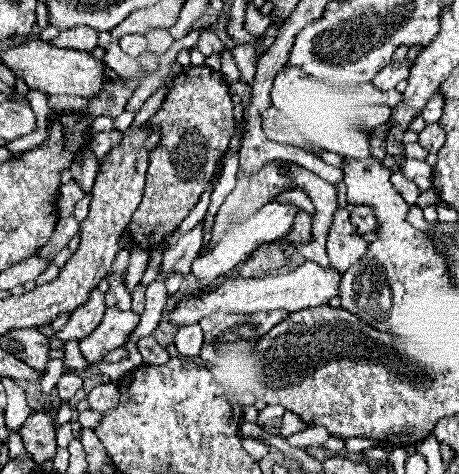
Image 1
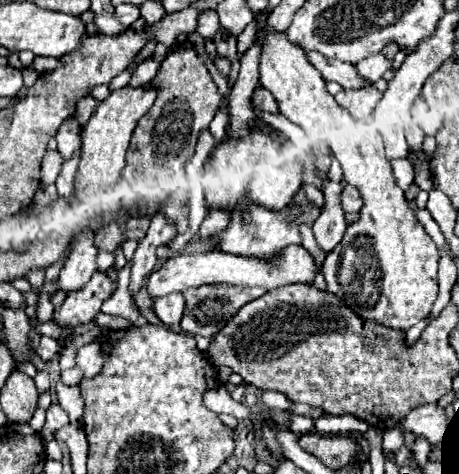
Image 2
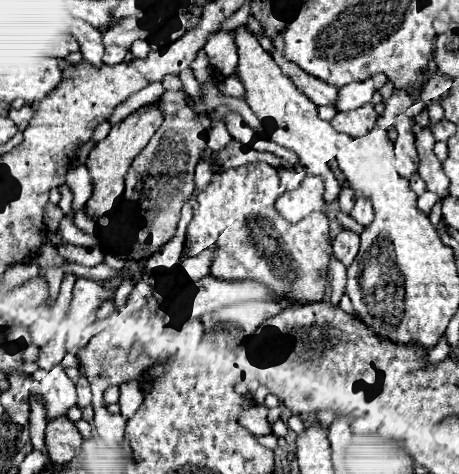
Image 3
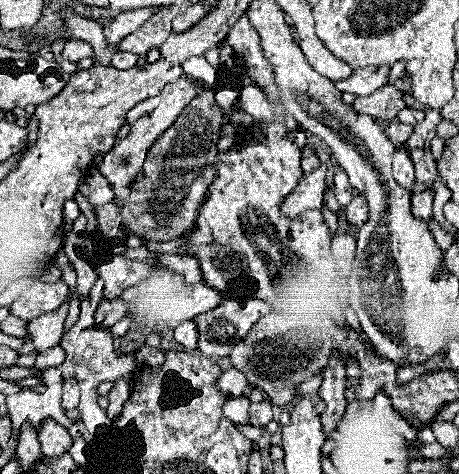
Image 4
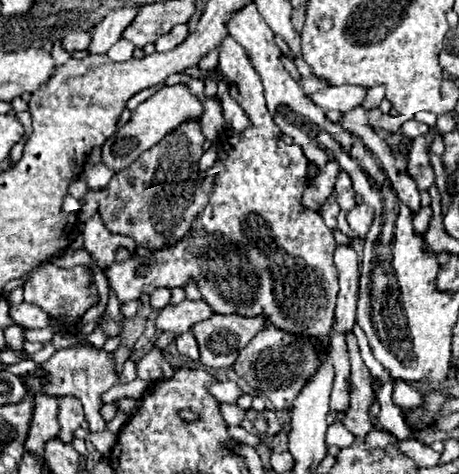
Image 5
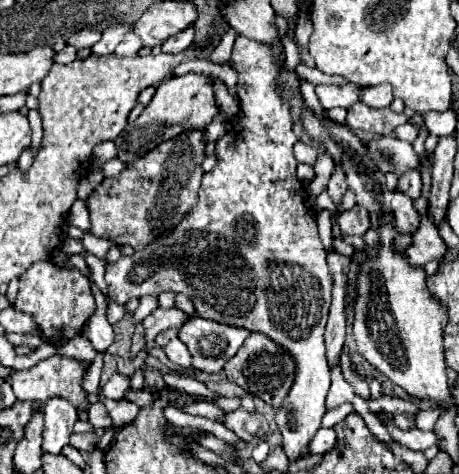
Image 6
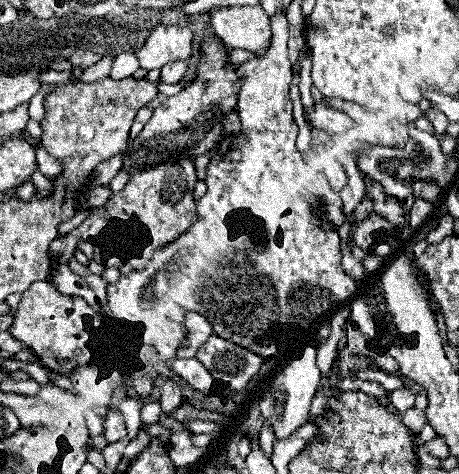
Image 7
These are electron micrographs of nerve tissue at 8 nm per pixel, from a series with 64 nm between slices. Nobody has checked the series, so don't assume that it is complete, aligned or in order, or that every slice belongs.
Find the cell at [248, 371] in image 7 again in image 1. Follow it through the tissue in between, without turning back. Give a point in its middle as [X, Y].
[228, 339]

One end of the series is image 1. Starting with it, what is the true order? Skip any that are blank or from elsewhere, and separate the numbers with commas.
1, 2, 3, 4, 5, 6, 7

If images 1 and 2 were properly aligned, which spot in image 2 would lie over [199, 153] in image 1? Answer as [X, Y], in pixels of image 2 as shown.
[184, 125]

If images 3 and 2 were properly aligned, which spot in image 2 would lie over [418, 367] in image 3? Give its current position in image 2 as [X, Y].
[391, 360]

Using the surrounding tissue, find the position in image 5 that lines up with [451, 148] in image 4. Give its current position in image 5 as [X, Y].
[455, 157]

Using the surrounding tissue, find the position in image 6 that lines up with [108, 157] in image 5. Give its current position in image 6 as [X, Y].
[117, 153]

